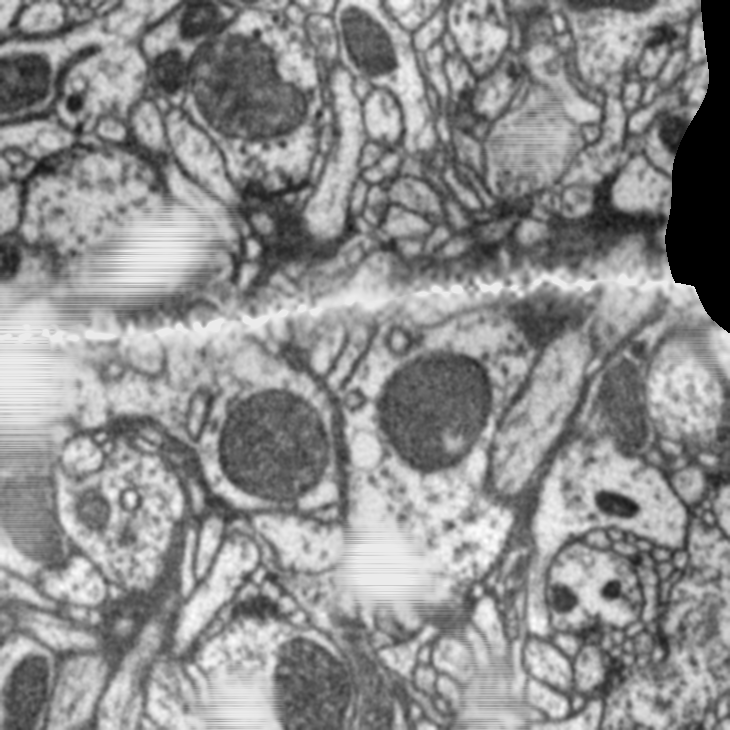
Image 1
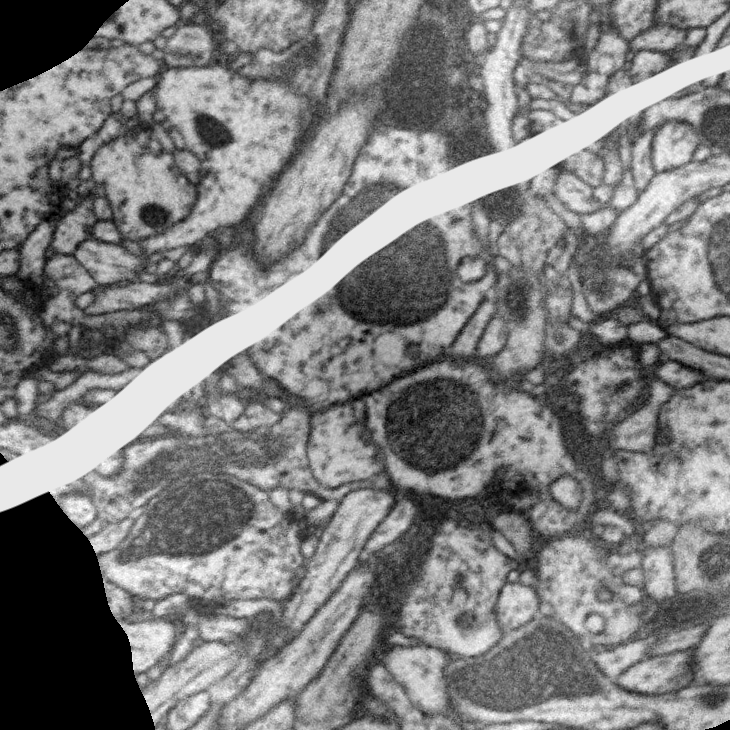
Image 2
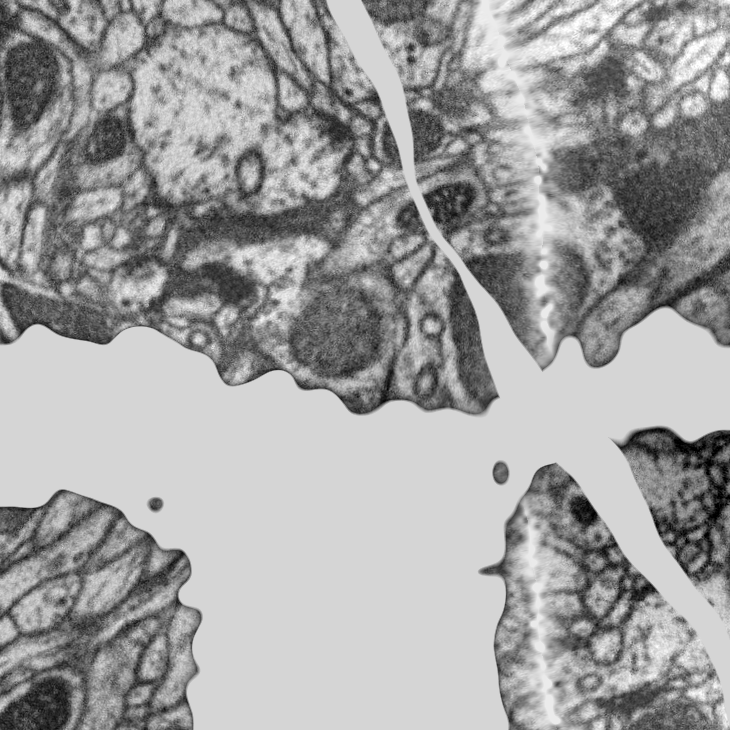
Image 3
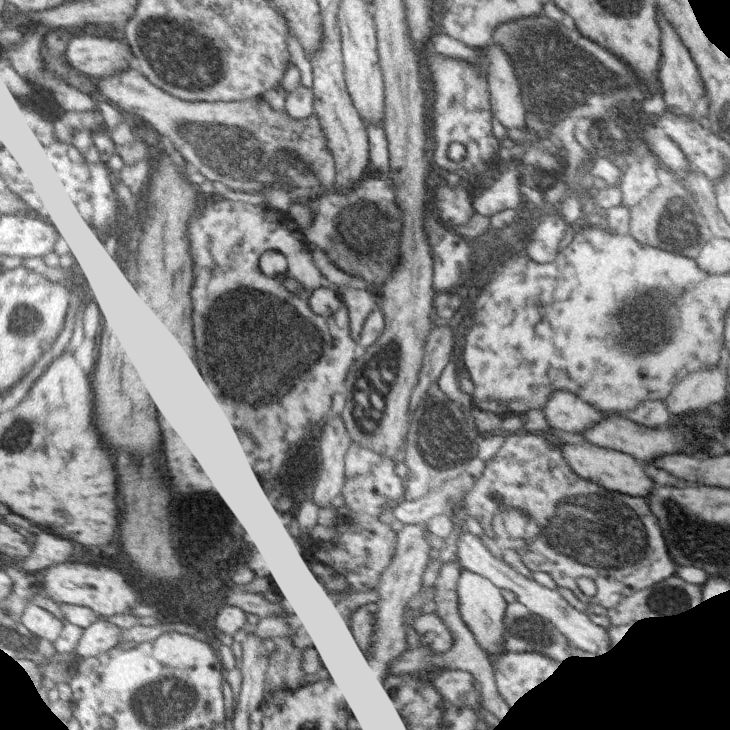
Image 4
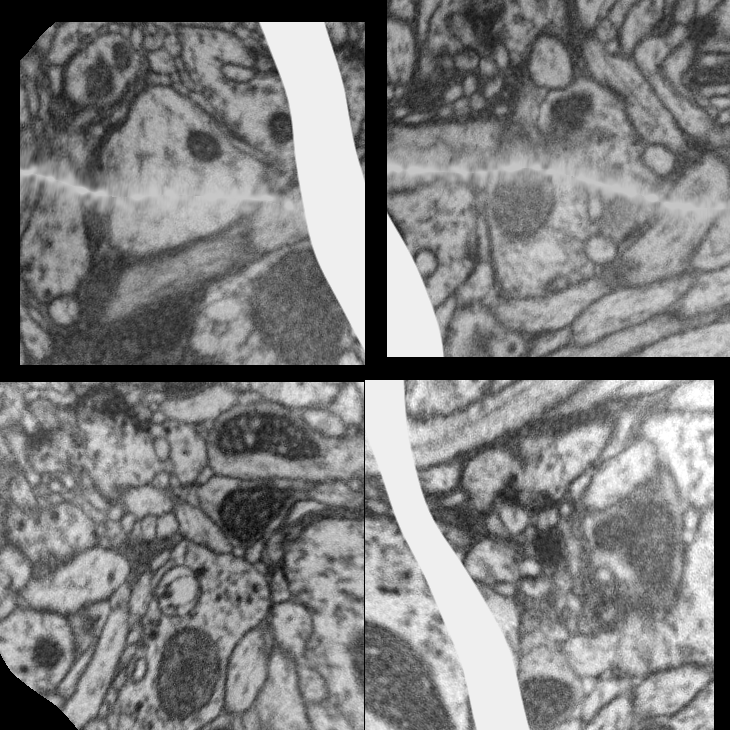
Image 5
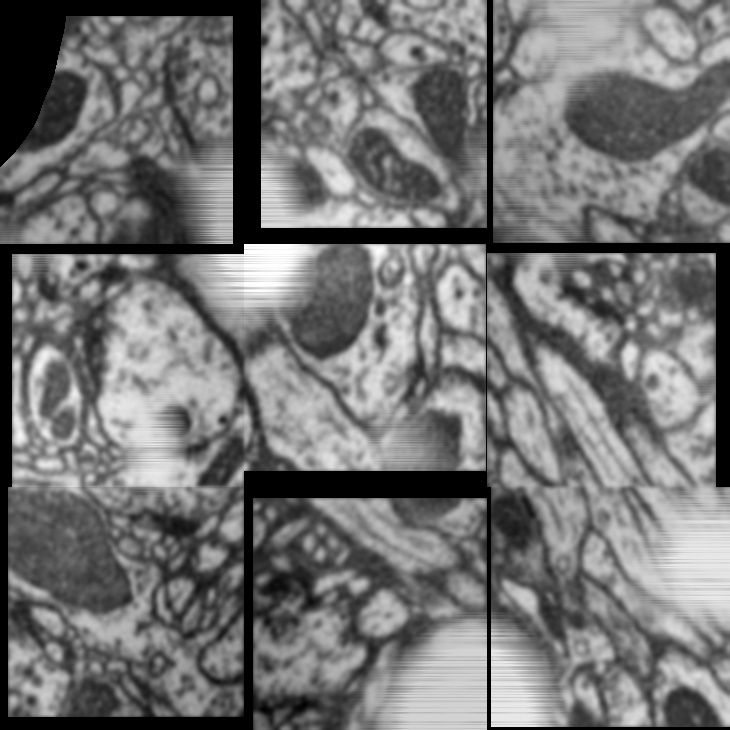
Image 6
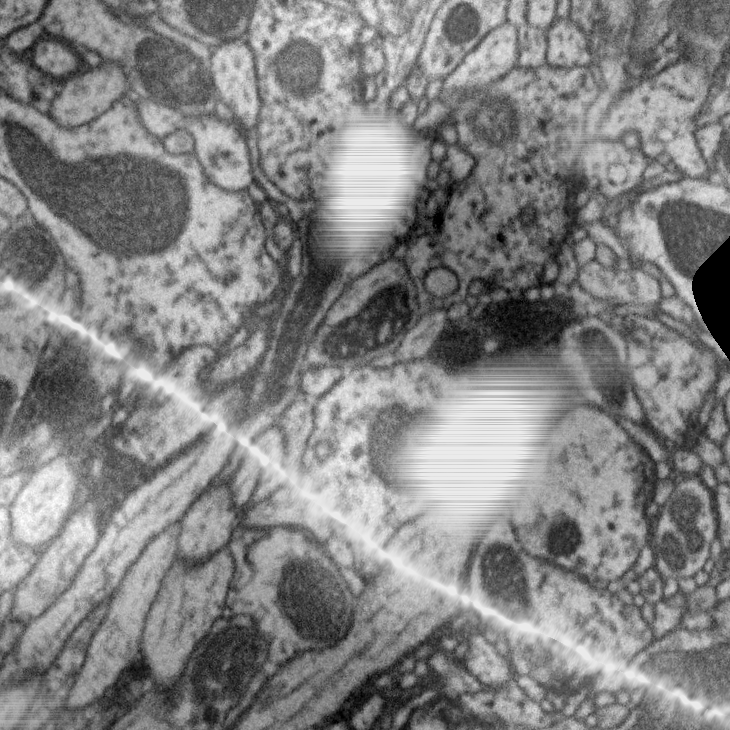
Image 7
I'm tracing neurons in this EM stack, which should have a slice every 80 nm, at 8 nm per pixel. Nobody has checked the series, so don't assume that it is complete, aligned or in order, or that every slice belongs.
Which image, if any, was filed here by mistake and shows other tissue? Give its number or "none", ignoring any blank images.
none

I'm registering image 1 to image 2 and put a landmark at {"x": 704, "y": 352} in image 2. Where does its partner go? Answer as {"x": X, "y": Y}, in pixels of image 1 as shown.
{"x": 190, "y": 177}

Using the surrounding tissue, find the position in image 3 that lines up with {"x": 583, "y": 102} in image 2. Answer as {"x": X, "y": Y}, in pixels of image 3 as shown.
{"x": 578, "y": 42}

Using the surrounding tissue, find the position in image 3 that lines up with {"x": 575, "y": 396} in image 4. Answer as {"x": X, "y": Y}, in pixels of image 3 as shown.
{"x": 277, "y": 86}

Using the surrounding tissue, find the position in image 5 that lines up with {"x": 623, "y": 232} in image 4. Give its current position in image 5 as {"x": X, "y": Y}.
{"x": 522, "y": 647}

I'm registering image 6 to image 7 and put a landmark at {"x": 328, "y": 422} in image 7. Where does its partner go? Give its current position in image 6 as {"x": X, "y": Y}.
{"x": 404, "y": 264}

